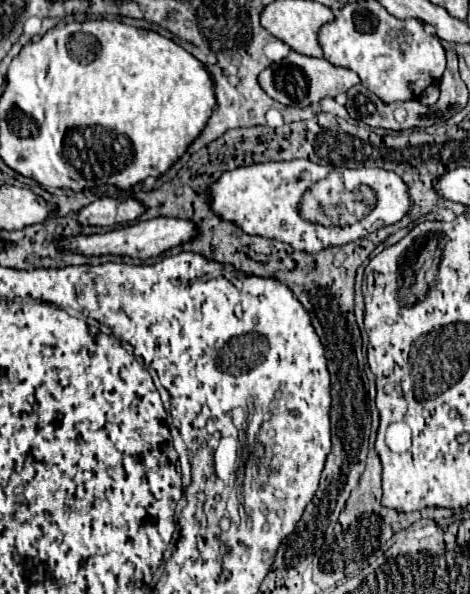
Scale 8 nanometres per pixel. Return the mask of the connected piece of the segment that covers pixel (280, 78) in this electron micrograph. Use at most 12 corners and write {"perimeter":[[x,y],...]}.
{"perimeter":[[289,52],[259,74],[285,106],[305,108],[359,84],[353,70]]}

